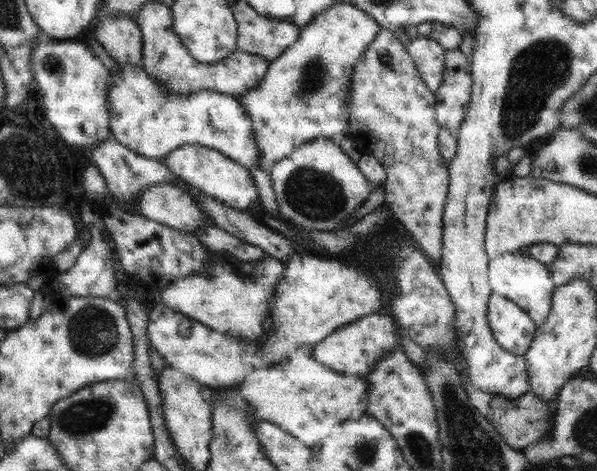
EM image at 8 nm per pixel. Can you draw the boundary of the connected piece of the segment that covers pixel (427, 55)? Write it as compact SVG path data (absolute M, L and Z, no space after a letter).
M419 36L406 45L406 51L413 59L425 86L435 94L443 82L446 50L436 40Z

